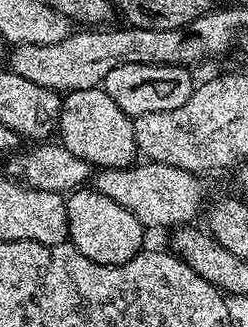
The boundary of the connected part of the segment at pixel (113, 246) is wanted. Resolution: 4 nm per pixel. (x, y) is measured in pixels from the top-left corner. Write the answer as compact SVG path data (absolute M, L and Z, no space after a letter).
M93 188L72 190L66 195L69 212L69 242L89 260L106 266L125 264L133 260L139 251L144 249L144 226L139 223L133 212L121 208L117 200L109 200L109 196L101 196Z

